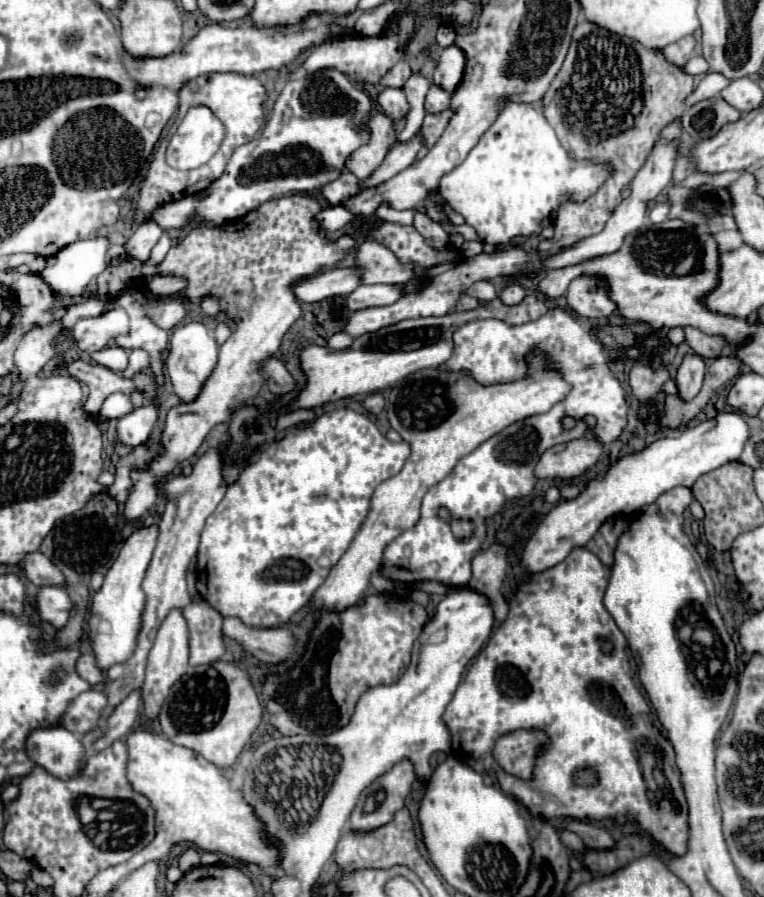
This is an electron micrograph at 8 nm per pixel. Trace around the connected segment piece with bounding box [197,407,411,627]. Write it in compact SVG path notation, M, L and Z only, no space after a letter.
M347 407L335 409L331 413L323 413L309 427L293 427L293 429L295 431L289 431L281 441L275 441L267 449L263 449L257 455L257 459L241 473L239 481L227 489L227 495L217 505L217 509L209 515L209 519L207 519L205 527L203 527L203 551L201 551L201 543L199 543L197 589L199 589L201 597L211 607L215 607L223 617L237 617L249 627L281 627L281 625L285 625L289 621L289 617L293 613L297 613L301 607L305 607L305 603L309 601L313 591L325 581L325 577L329 575L331 567L339 561L343 551L347 551L349 543L353 541L355 533L359 531L361 523L365 521L365 517L367 517L367 513L371 509L373 477L387 477L387 479L393 477L395 473L399 473L403 469L403 463L405 463L405 459L411 453L409 443L405 443L405 441L391 443L385 435L381 435L377 425L369 417L365 417L363 413L357 413L353 409L347 409Z

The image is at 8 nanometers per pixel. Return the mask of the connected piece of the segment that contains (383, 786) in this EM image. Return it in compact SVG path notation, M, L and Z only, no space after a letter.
M409 759L399 761L391 771L383 773L375 783L371 783L349 817L349 827L353 831L371 831L393 819L393 815L405 805L405 797L415 781L413 763Z

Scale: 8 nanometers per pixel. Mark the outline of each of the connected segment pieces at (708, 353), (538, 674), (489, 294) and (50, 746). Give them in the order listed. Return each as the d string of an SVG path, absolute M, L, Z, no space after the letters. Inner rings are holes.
M685 327L683 331L687 345L703 359L717 359L727 347L727 339L723 339L723 335L707 335L695 327Z
M573 549L569 555L567 555L567 561L561 561L557 563L555 567L535 575L529 583L525 583L517 595L511 599L509 603L509 617L507 621L491 635L489 643L479 651L479 655L475 657L471 669L467 671L465 679L459 683L451 703L447 705L445 713L443 713L443 721L445 725L449 727L449 733L451 733L451 749L453 749L453 757L459 759L461 763L469 765L471 769L479 771L479 773L485 773L485 771L495 771L497 775L497 781L501 785L501 789L509 795L515 795L517 801L529 811L531 817L537 817L537 819L557 819L557 818L573 818L573 819L591 819L591 821L601 821L601 819L615 819L617 823L621 825L627 825L627 823L639 823L639 827L649 833L657 843L661 843L667 851L671 851L673 855L685 855L687 853L687 841L689 841L689 823L687 823L687 801L685 801L685 793L683 793L683 785L681 785L681 773L677 769L677 763L675 763L675 751L671 749L671 743L661 737L661 733L653 727L651 723L651 709L647 705L647 701L643 699L643 695L639 693L639 689L635 687L633 679L631 679L631 669L629 669L629 659L627 659L627 641L625 641L625 635L619 631L619 627L615 625L613 617L609 615L609 611L603 607L603 593L607 589L607 581L609 581L609 575L611 575L611 569L605 567L599 557L595 557L591 551L587 549ZM599 639L609 639L615 649L611 655L603 655L601 653L601 645L599 645ZM517 729L539 729L543 731L547 737L549 737L549 747L551 749L541 749L537 761L535 761L535 775L527 781L519 779L519 777L513 777L513 775L507 775L493 759L493 745L495 741L501 737L501 735L507 735L511 731L517 731ZM537 767L539 767L539 773L543 777L545 783L537 783ZM583 767L593 767L597 771L598 782L595 785L587 785L587 787L579 787L575 783L571 783L571 777L577 769L583 769Z
M479 281L479 283L473 283L467 291L471 297L479 299L479 301L493 301L497 297L495 293L495 287L491 285L491 281Z
M65 727L35 729L27 739L27 753L57 779L73 779L85 763L81 739Z

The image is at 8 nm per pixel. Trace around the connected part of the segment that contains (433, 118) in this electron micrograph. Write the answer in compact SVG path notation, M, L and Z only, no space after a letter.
M447 109L447 111L443 111L443 113L435 113L435 115L431 115L431 113L425 115L421 133L423 133L423 137L425 137L425 145L427 145L427 147L433 147L433 145L439 141L439 137L441 137L441 133L445 131L445 127L447 127L451 115L453 115L451 109Z

